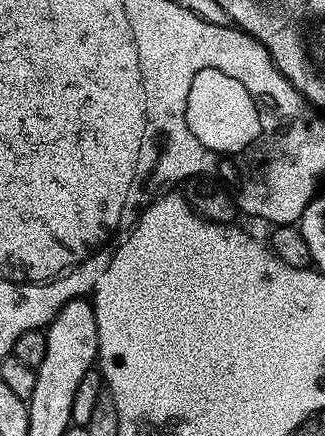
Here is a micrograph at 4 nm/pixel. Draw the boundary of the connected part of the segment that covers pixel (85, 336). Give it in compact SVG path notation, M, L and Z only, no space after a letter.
M87 298L65 302L65 306L61 306L59 313L47 325L45 333L45 356L39 368L34 369L36 385L27 405L29 418L71 418L73 394L77 394L81 378L92 371L93 365L99 359L94 303Z

